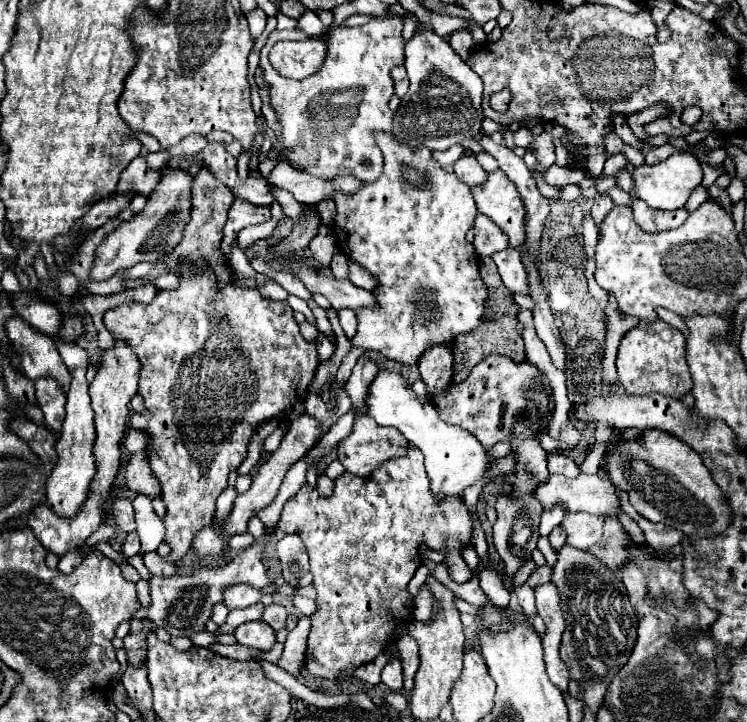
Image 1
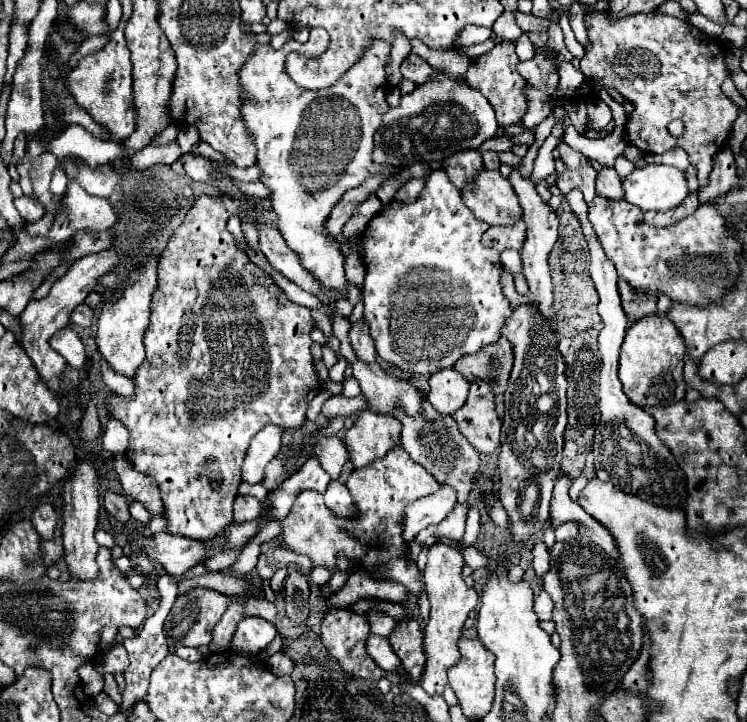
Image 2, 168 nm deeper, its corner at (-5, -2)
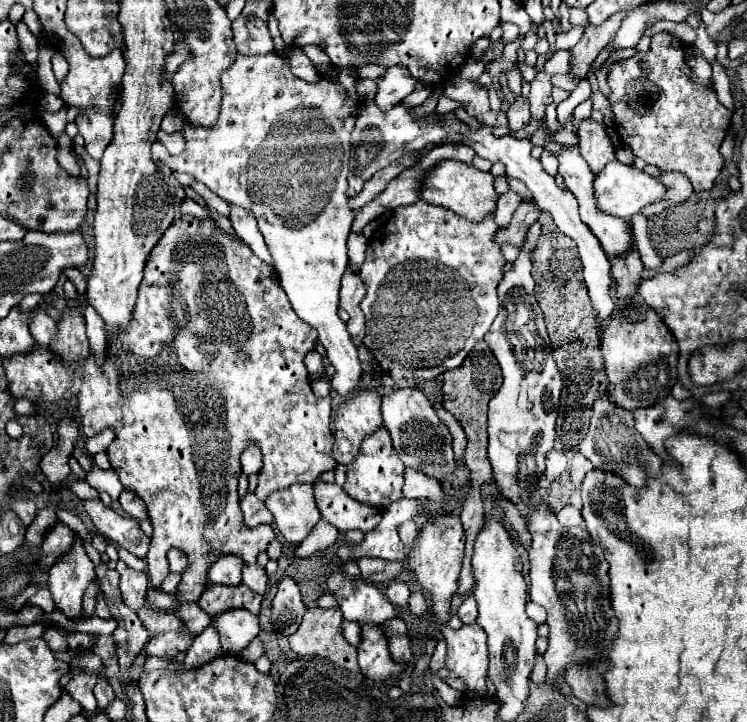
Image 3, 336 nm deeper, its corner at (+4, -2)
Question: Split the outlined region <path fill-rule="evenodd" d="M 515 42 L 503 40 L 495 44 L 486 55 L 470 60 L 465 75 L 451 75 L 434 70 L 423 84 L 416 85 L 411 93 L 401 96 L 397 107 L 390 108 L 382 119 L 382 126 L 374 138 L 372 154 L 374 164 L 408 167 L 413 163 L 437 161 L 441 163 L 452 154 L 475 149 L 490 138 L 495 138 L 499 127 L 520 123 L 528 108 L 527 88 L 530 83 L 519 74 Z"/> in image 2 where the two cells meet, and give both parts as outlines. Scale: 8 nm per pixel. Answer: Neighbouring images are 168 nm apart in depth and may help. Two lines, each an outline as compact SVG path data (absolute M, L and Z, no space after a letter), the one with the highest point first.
M507 40L495 44L495 47L486 55L470 60L469 68L464 75L467 83L481 91L493 107L498 128L520 123L528 108L527 88L530 87L530 83L519 74L518 63L520 60L515 52L515 44L515 42Z
M434 70L423 84L416 85L411 93L401 96L397 107L390 108L382 119L382 126L374 138L375 149L372 154L374 164L394 165L396 168L408 167L413 163L437 161L441 163L452 154L475 149L498 131L495 111L487 98L476 87L471 87L463 75L451 75Z

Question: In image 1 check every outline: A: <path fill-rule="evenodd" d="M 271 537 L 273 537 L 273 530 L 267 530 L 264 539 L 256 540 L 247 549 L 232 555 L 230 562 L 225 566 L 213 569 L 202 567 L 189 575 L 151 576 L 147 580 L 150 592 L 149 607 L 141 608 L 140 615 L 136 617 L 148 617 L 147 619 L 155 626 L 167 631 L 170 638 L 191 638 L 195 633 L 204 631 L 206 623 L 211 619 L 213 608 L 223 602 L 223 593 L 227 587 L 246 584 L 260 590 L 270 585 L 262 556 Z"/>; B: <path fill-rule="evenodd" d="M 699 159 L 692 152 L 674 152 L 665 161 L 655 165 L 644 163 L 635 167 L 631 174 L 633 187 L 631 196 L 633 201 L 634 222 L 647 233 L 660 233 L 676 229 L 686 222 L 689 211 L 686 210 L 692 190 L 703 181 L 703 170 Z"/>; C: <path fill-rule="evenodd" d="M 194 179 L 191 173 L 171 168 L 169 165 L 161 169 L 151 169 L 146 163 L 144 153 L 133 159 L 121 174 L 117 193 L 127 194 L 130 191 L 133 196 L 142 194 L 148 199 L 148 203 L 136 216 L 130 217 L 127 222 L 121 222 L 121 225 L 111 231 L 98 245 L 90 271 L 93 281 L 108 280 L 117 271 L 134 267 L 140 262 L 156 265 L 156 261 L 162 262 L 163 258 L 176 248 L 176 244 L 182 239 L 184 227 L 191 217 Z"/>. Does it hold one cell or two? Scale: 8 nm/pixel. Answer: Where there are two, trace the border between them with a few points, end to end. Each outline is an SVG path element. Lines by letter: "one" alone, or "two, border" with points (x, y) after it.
A: one
B: two, border (633, 198), (639, 198), (651, 208), (656, 209), (672, 210), (684, 207)
C: two, border (164, 168), (160, 180), (149, 195), (149, 198)

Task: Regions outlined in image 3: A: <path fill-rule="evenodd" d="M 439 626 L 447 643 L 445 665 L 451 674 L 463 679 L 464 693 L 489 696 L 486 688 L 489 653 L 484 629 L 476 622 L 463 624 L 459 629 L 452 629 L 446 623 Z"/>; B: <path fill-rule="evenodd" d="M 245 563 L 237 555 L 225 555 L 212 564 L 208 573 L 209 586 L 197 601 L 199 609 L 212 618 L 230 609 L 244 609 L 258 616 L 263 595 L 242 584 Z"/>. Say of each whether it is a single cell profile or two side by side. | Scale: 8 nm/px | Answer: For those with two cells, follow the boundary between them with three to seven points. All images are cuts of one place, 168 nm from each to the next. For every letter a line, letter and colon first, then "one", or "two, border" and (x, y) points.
A: one
B: two, border (209, 584), (218, 583), (227, 586), (241, 584)

